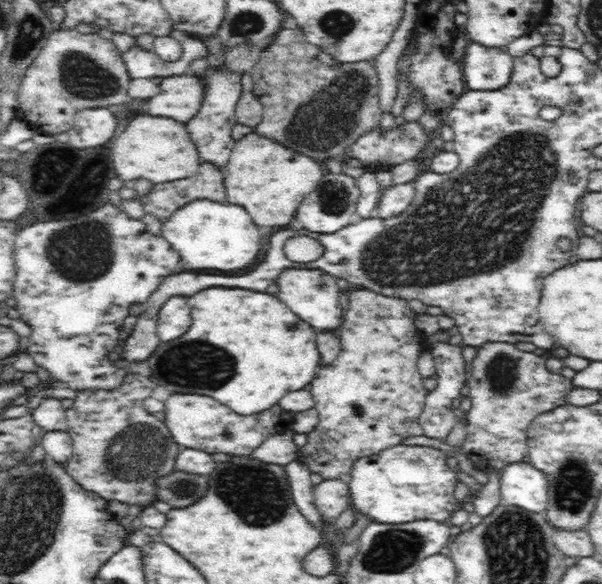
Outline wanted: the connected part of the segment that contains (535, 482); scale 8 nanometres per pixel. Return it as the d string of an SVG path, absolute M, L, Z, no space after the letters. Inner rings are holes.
M510 464L499 478L501 503L514 505L532 513L545 511L549 483L532 464Z

